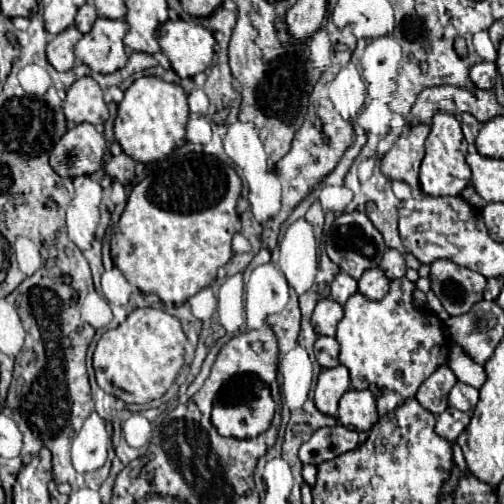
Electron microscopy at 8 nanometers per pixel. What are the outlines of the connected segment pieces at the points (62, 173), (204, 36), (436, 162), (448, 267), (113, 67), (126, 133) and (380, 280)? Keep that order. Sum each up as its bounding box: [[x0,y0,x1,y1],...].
[[49,124,104,177],[158,22,214,78],[420,112,470,196],[430,260,486,316],[76,18,128,74],[114,76,188,162],[358,268,390,300]]

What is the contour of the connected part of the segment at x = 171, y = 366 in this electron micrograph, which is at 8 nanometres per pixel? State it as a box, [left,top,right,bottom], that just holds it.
[94,308,184,404]

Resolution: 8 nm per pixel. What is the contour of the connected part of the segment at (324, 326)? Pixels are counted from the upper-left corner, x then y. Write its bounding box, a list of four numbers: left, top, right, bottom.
[312,300,344,336]

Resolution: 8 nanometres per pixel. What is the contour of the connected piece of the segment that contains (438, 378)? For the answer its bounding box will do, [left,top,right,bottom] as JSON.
[416,366,454,416]

